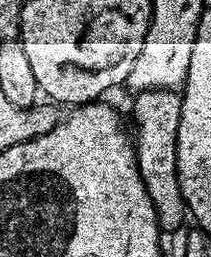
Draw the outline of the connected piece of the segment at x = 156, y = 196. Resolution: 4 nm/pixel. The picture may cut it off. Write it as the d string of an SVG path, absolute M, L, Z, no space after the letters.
M148 89L139 91L133 98L132 135L139 174L154 204L161 231L172 232L181 226L188 214L177 172L177 130L183 95L177 89Z

